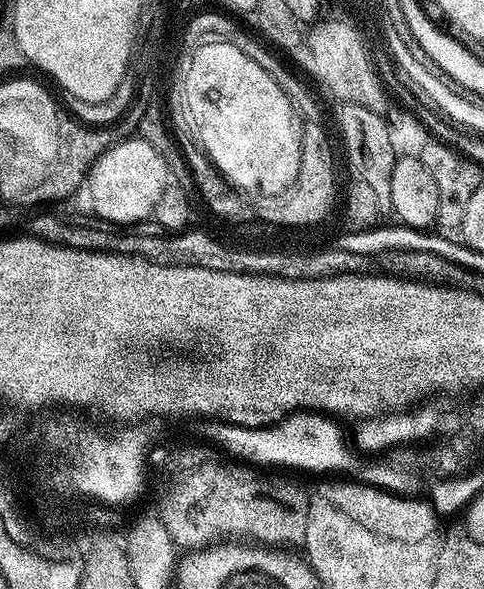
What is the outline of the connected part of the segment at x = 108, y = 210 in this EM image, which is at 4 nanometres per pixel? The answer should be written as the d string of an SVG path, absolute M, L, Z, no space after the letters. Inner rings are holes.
M122 139L91 166L87 190L94 211L105 220L102 222L117 227L133 227L136 221L148 222L152 218L155 203L159 203L159 195L163 195L170 181L169 169L151 143L140 139Z

